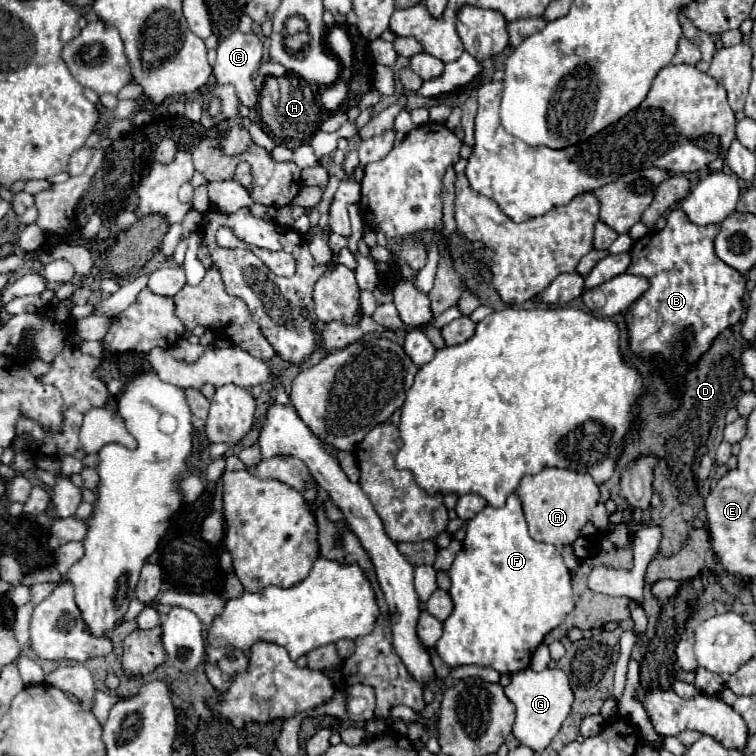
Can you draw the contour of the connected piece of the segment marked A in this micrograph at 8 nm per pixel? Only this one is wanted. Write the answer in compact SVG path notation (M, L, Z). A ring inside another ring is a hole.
M545 467L537 475L525 475L517 487L517 493L523 503L531 537L535 541L551 543L557 547L573 545L579 539L581 529L589 521L591 511L599 501L599 487L591 475L557 467Z

